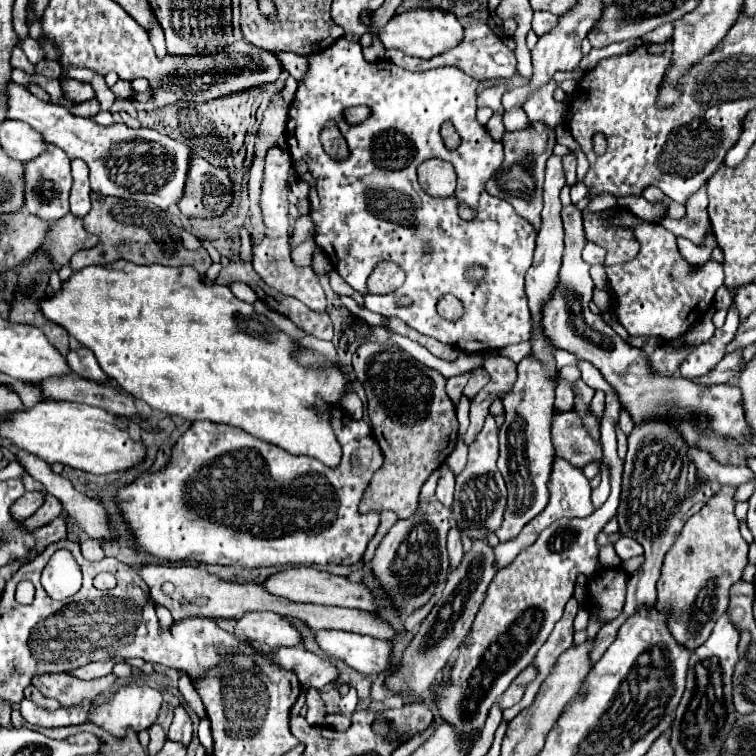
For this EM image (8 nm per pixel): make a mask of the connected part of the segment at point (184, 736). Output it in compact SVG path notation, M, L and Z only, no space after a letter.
M182 706L176 708L174 722L170 726L168 738L174 740L174 742L182 742L184 746L190 744L190 738L192 738L192 720L188 718L188 714L186 714L186 710Z

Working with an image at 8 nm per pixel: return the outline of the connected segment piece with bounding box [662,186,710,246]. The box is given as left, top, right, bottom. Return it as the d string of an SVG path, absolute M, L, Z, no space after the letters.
M702 186L696 194L692 194L687 203L689 203L688 212L686 212L686 216L682 220L666 218L662 222L662 226L666 230L670 230L674 236L684 236L684 238L692 240L694 244L702 246L704 244L704 232L710 226L708 212L706 212L706 206L708 206L706 186Z

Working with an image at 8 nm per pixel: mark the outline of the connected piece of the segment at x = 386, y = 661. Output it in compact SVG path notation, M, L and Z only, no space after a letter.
M318 630L316 640L328 656L344 660L362 674L382 674L392 666L392 644L386 640L340 630Z

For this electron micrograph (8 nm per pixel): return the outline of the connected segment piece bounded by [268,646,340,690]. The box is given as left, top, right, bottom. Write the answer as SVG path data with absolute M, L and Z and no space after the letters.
M302 646L296 648L278 648L278 650L270 650L268 652L274 662L286 670L292 670L298 680L302 682L302 686L314 686L314 688L324 688L326 684L332 684L338 680L340 672L338 668L332 664L330 658L322 658L316 656L312 652L308 652Z

